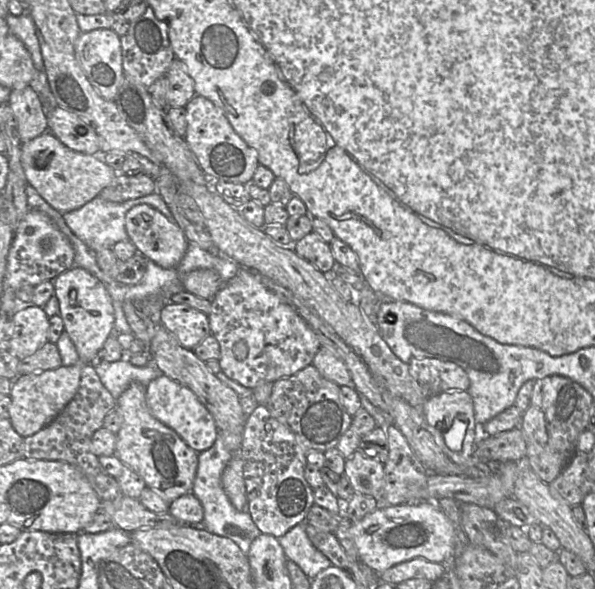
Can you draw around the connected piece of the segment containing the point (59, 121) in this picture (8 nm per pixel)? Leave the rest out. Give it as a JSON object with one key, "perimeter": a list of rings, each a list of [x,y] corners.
{"perimeter":[[[55,106],[46,116],[48,130],[70,149],[90,155],[102,153],[95,129],[75,113]]]}

